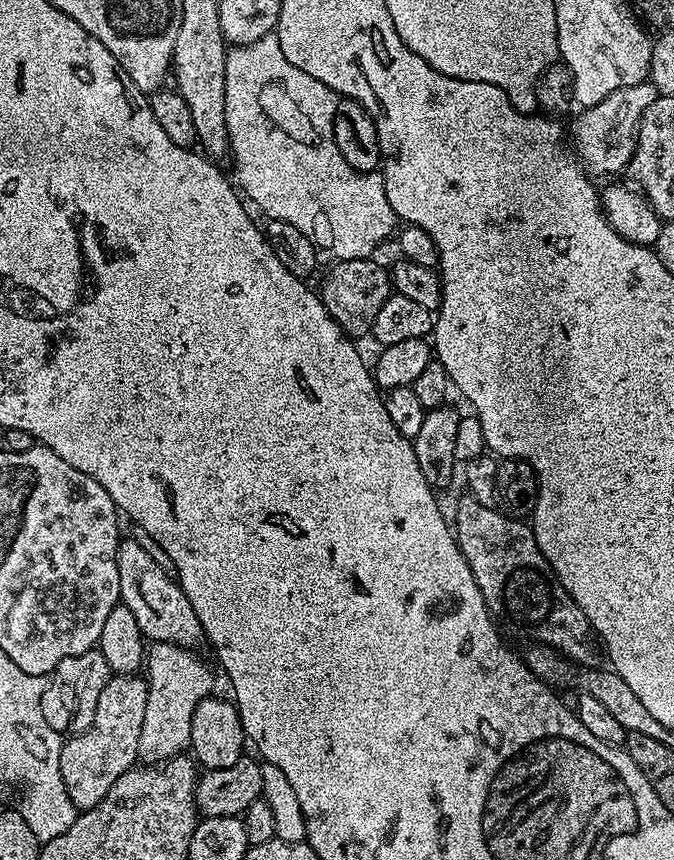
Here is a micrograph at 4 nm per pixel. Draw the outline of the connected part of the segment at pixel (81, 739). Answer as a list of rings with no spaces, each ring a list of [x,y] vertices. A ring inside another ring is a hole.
[[[116,674],[98,698],[94,720],[85,732],[69,735],[60,745],[62,782],[77,810],[98,806],[102,798],[137,763],[140,756],[142,718],[146,715],[148,681],[136,674]]]

